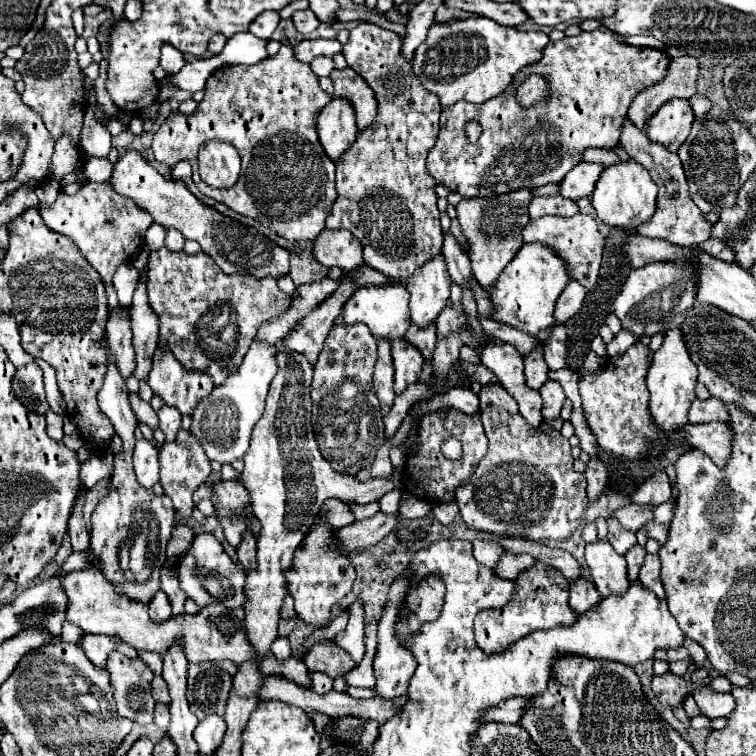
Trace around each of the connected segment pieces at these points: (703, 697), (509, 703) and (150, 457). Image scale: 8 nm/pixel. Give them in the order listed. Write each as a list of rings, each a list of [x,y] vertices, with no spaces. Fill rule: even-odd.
[[[699,687],[693,691],[695,702],[699,704],[701,714],[707,718],[725,718],[735,708],[735,700],[730,693],[715,692],[707,687]]]
[[[511,698],[489,708],[483,716],[483,722],[501,722],[501,724],[519,724],[527,698]]]
[[[139,440],[133,452],[133,466],[143,488],[153,488],[159,482],[157,448],[149,440]]]

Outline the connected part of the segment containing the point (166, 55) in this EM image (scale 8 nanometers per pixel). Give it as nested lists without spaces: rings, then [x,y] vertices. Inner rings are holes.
[[[171,44],[161,46],[161,68],[167,74],[179,72],[179,68],[183,68],[183,64],[185,64],[185,60],[183,60],[183,56],[181,56],[181,52],[177,48],[173,48]]]

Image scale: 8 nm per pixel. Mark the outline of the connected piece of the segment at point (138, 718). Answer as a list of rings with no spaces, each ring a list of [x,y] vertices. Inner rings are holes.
[[[111,652],[107,670],[115,688],[115,702],[119,716],[127,716],[137,724],[151,724],[155,700],[151,696],[153,672],[139,660]]]

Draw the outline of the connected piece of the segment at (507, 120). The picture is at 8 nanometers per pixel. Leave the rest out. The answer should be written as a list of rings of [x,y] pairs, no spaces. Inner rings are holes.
[[[599,26],[593,32],[581,32],[573,38],[563,38],[561,42],[549,42],[545,46],[543,58],[517,72],[501,96],[491,98],[481,106],[457,102],[451,108],[443,108],[439,138],[427,156],[427,170],[437,182],[447,184],[463,198],[491,198],[519,188],[535,188],[539,186],[537,182],[541,182],[541,186],[551,182],[559,184],[565,174],[583,160],[581,156],[585,148],[615,148],[619,144],[621,128],[633,98],[645,88],[661,82],[667,74],[667,66],[669,56],[665,52],[629,46],[605,26]],[[529,74],[541,74],[549,84],[549,98],[545,98],[541,104],[535,104],[535,108],[523,108],[519,102],[515,102],[515,92]],[[467,120],[477,120],[483,126],[483,134],[475,144],[465,138]]]

